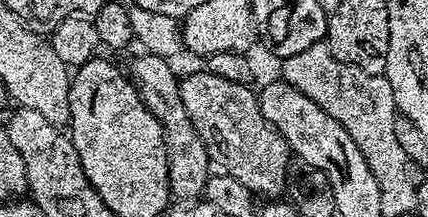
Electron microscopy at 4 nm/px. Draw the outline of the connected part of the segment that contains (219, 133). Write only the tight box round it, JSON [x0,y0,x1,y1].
[179,69,293,197]

